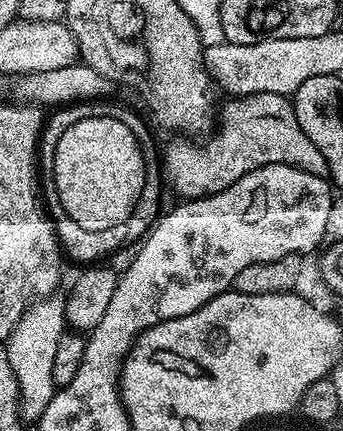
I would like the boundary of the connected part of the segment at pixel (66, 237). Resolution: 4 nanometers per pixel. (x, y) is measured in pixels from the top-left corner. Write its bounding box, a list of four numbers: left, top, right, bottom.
[37,98,163,265]

